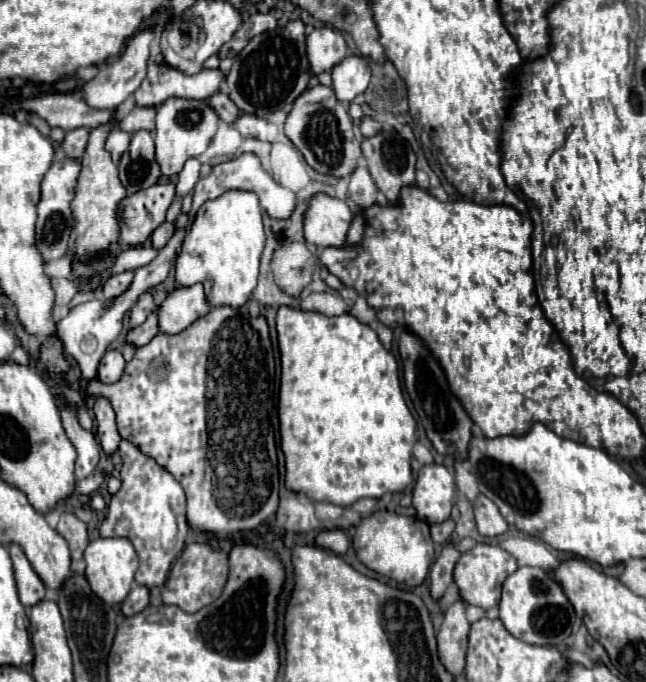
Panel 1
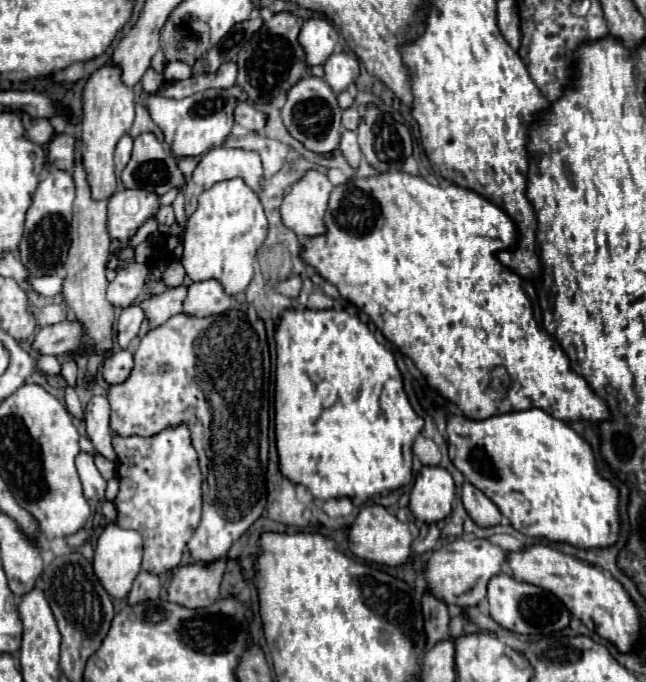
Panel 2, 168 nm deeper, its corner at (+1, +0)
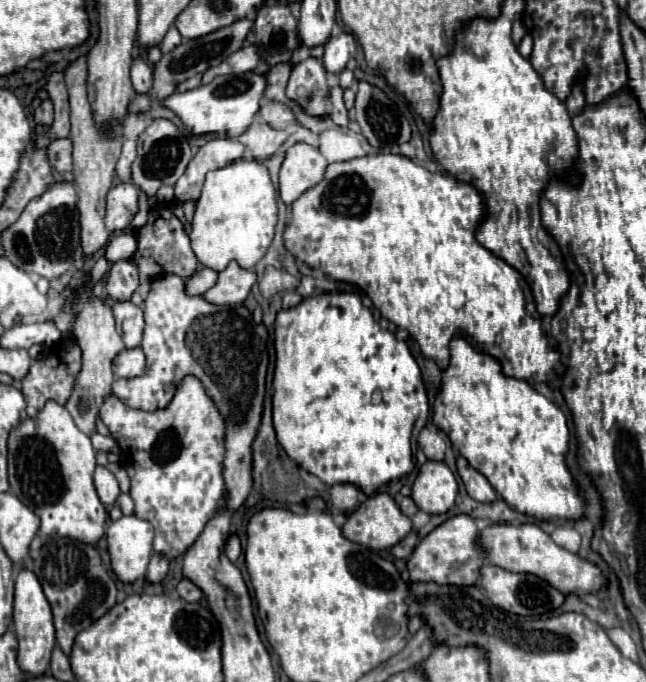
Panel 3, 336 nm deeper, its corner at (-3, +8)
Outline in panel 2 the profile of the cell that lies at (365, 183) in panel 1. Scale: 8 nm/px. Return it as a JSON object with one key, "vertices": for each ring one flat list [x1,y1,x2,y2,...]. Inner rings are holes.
{"vertices":[[343,129,341,133,341,145,339,145,343,157,347,159,347,163,357,169,361,165,361,151,359,151,359,145,357,145,357,133,355,131,347,131]]}

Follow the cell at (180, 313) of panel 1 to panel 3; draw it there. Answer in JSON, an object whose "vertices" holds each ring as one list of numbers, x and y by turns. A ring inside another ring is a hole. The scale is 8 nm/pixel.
{"vertices":[[237,261,229,263,225,271,219,273,219,281,203,297,217,305,239,305,247,299,251,287,257,281,257,273,243,269]]}

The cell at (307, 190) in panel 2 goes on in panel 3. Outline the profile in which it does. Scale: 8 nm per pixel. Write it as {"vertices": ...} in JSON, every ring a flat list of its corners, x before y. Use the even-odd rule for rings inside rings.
{"vertices":[[295,143,287,149,279,175,279,195,285,205,291,205,303,191,323,179,327,161,319,149,307,143]]}

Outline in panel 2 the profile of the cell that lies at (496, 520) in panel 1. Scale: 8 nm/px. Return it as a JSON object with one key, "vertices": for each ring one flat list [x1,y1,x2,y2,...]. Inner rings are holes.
{"vertices":[[467,481,463,483,461,501,463,501,463,507,469,513,469,517,479,527,495,527,501,523,501,511,497,509,497,505]]}

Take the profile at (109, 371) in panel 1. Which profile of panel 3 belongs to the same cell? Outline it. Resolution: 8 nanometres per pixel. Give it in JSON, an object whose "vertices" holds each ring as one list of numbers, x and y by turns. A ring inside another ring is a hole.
{"vertices":[[139,347,135,349,125,349,117,359,113,361,113,373,123,379,139,377,145,373,145,355]]}

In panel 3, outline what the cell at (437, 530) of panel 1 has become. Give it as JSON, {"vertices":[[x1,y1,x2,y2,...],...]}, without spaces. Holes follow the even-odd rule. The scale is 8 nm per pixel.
{"vertices":[[413,531,413,533,409,533,405,539,401,539,397,545,393,545,391,547,391,555,393,557,397,557,397,559,407,559,409,555,411,555,411,551,413,551,413,547,415,547,415,543,417,543,417,533]]}

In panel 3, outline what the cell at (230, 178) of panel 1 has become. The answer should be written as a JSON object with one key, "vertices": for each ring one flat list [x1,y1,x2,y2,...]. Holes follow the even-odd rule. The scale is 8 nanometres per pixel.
{"vertices":[[211,139,199,151,195,157,189,161,185,173,181,179,175,183,175,199,185,201,185,199,199,199,205,175,213,169,221,169,235,159,245,155,245,147,235,141,235,139]]}

